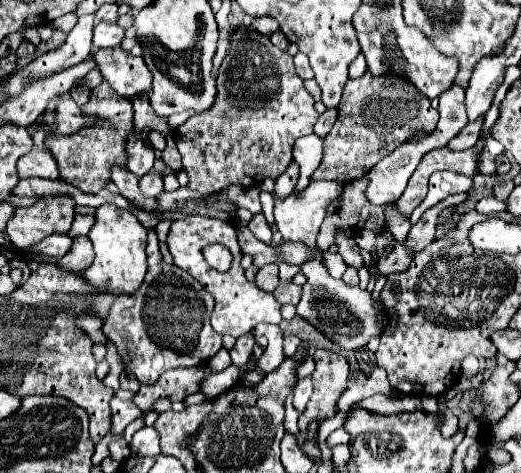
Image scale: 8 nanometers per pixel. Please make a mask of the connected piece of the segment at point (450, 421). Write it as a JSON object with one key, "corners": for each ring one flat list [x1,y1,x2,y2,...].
{"corners":[[440,394,438,398,438,406,440,411,444,413,445,419,443,426,441,428,441,434,445,438,449,438,453,436,458,431,458,418,455,417,455,415,447,409,447,405,442,403,440,399,442,399,442,395]]}

